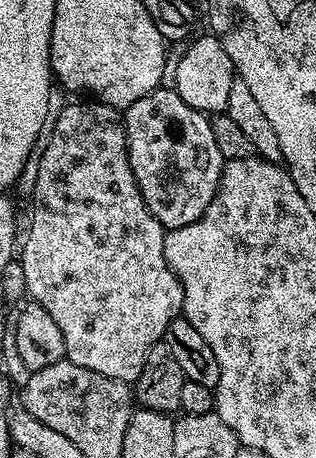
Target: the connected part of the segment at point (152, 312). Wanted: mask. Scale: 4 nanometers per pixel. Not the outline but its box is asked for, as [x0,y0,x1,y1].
[19,102,183,382]

